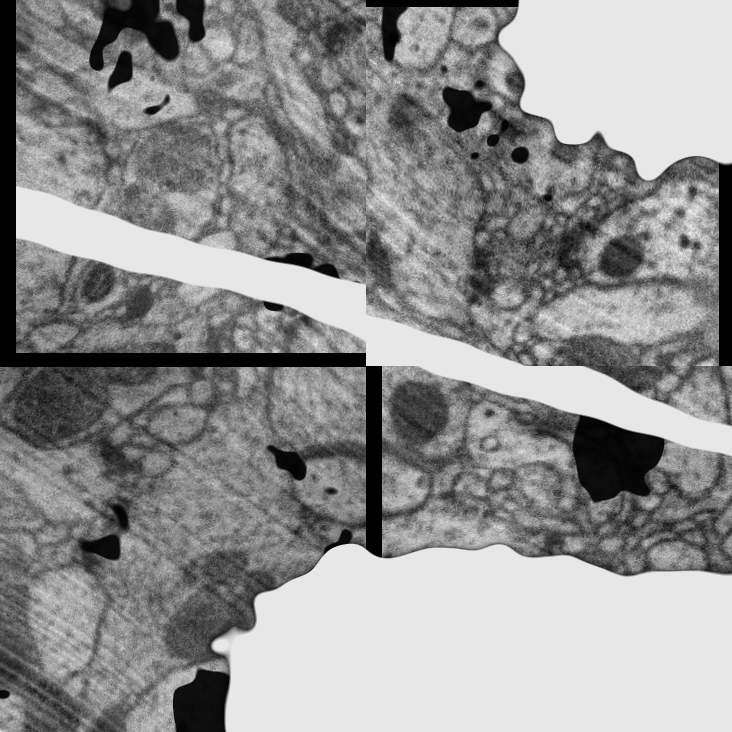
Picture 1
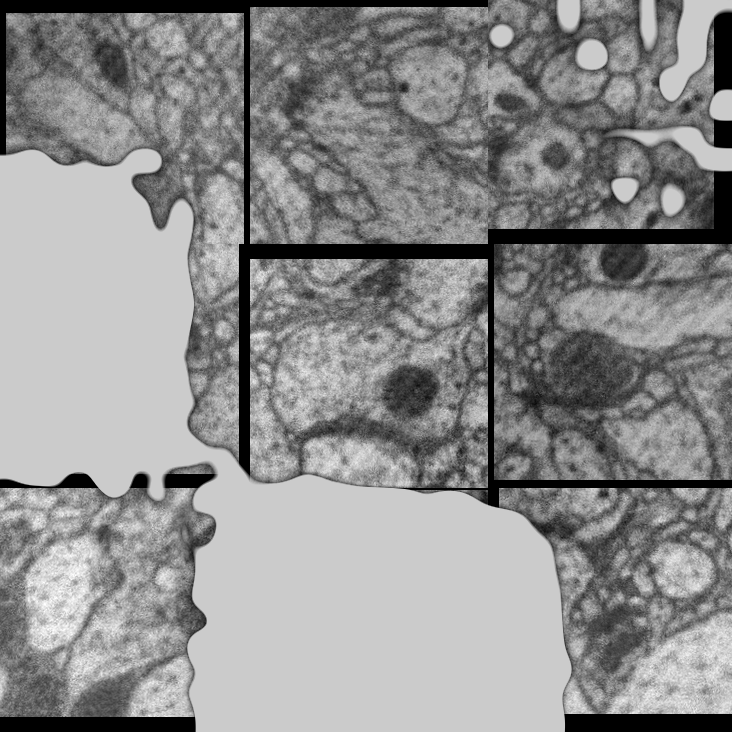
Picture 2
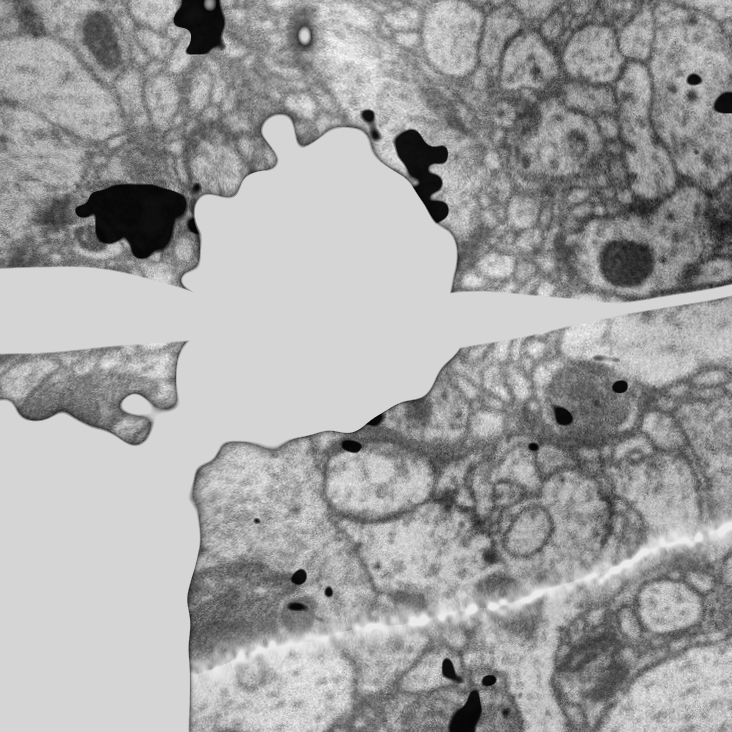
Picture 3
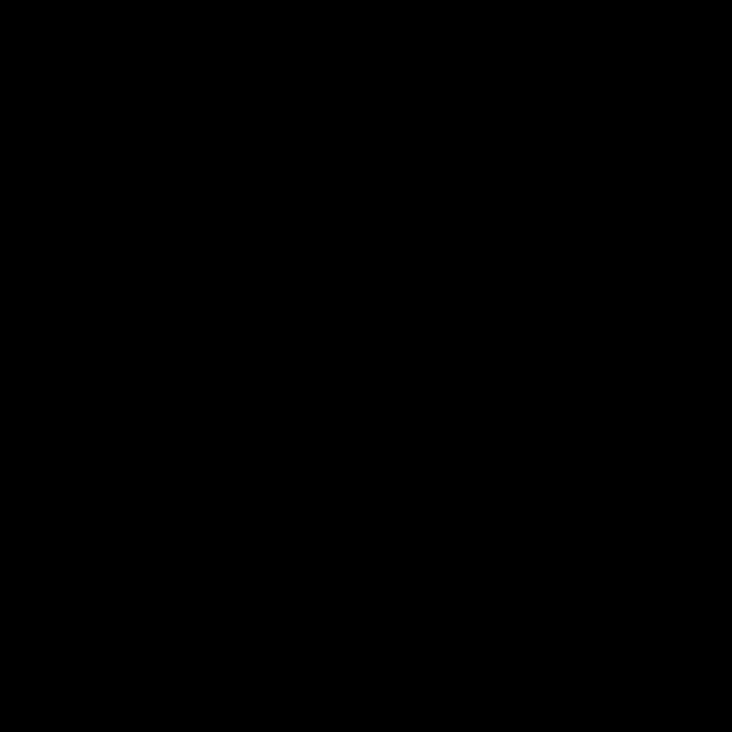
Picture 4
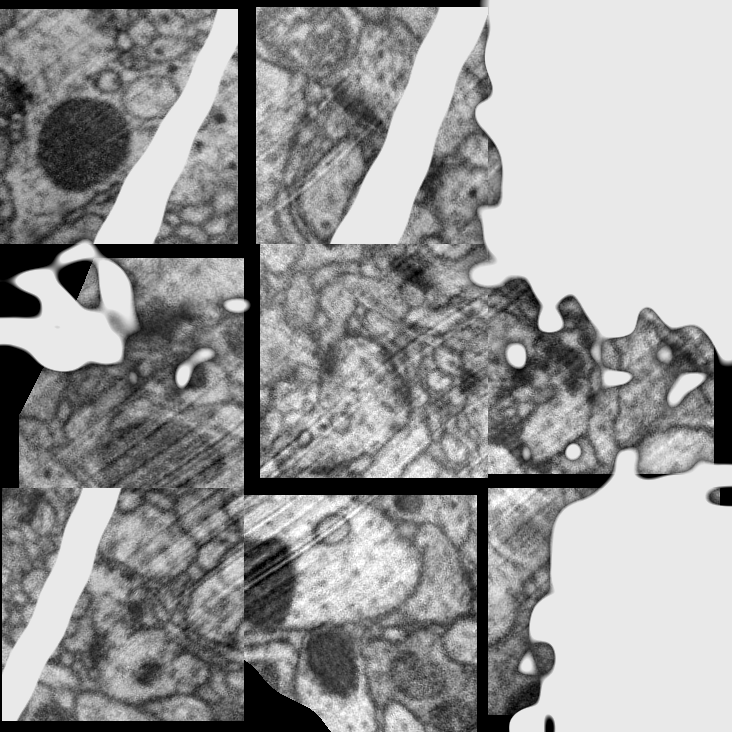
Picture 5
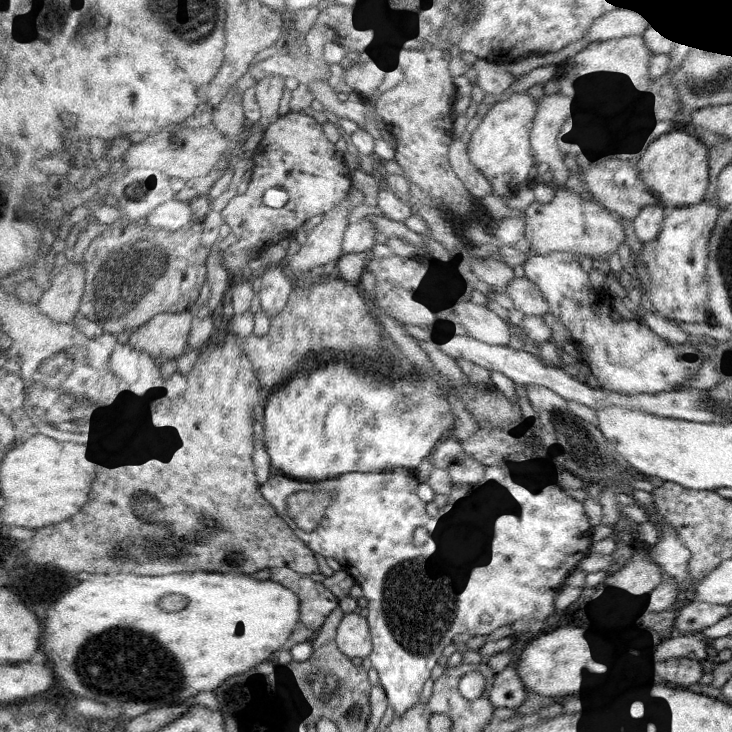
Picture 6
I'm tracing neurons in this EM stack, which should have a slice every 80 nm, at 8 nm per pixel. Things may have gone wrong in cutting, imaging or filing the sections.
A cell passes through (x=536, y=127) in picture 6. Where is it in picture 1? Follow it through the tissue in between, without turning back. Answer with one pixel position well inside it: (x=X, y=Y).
(x=476, y=26)

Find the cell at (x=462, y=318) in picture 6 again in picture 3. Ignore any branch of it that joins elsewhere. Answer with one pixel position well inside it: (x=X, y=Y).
(x=497, y=267)

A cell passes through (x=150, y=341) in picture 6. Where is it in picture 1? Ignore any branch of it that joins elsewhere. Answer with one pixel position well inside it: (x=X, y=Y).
(x=181, y=424)

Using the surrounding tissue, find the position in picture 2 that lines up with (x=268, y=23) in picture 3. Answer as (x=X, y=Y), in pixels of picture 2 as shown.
(x=266, y=84)

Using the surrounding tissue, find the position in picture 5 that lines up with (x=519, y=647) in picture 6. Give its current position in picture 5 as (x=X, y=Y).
(x=229, y=238)

